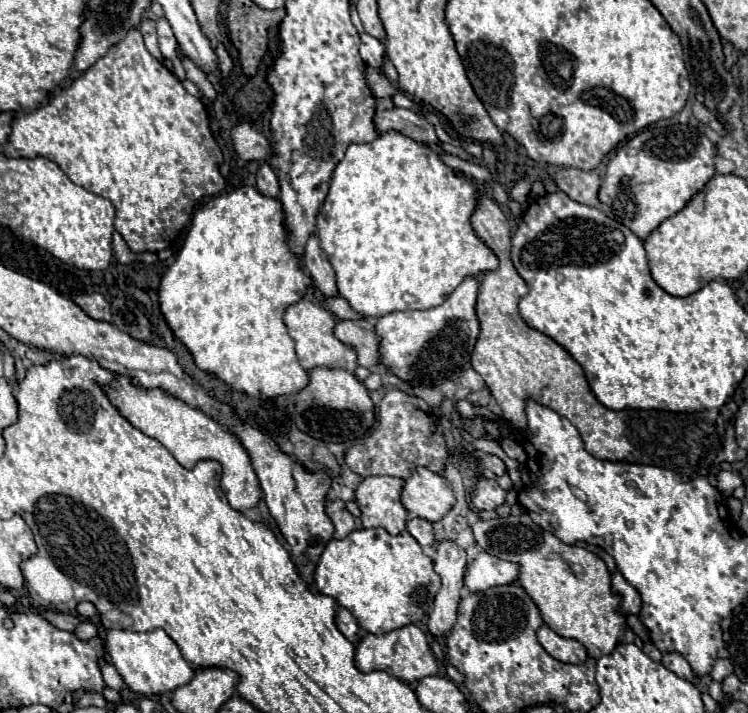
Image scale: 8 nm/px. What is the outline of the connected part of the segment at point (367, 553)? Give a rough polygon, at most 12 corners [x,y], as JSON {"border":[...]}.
{"border":[[410,534],[328,542],[314,588],[382,636],[428,616],[440,576]]}

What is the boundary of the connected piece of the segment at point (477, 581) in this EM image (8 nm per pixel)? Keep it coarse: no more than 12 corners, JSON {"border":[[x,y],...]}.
{"border":[[480,552],[466,568],[464,586],[482,592],[512,584],[518,566]]}

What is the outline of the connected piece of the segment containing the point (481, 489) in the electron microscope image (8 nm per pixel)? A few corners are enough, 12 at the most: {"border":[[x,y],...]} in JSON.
{"border":[[494,480],[474,482],[470,502],[476,510],[494,510],[506,490]]}

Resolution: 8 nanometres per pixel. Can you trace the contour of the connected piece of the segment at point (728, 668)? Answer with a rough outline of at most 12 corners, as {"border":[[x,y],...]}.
{"border":[[716,660],[710,676],[722,682],[732,674],[730,660]]}

